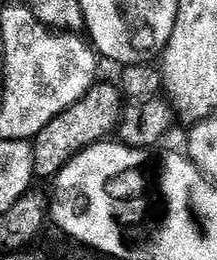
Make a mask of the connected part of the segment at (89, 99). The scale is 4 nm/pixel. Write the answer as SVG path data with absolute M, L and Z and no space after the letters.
M110 84L91 85L81 99L57 111L56 116L32 138L35 175L47 180L55 177L81 150L111 135L119 125L123 110L124 101L116 87Z

